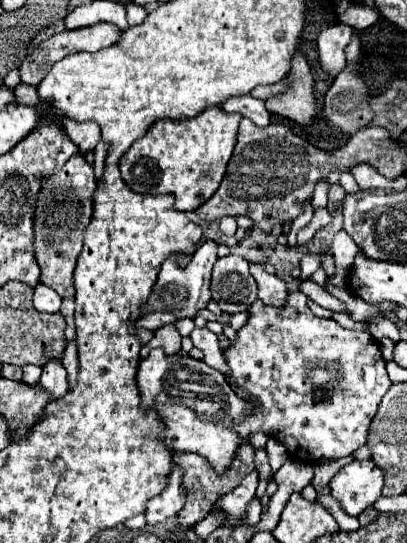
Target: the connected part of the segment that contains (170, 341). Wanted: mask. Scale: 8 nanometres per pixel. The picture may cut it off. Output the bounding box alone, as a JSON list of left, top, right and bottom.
[141,324,181,358]

